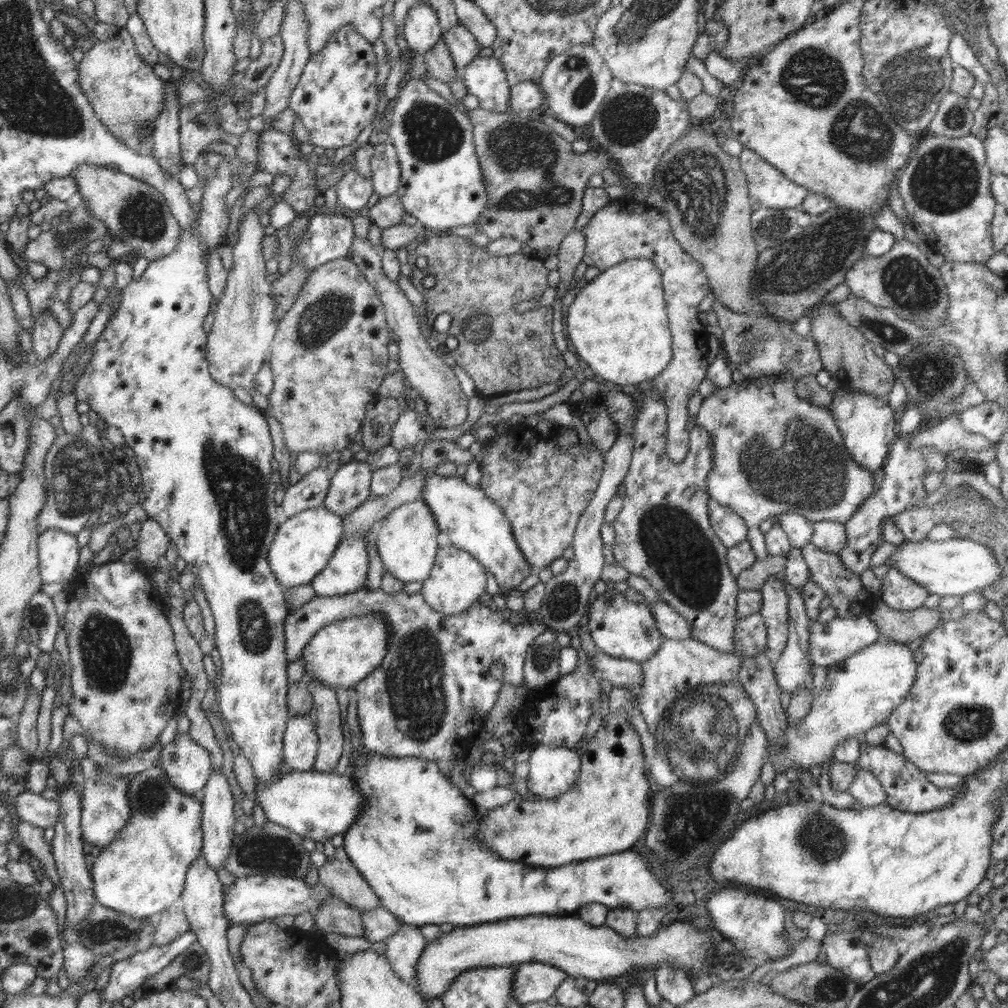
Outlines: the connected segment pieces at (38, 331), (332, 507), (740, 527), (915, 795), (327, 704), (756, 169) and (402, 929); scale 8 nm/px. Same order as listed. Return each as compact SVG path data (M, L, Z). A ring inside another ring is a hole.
M48 309L42 310L35 319L32 330L32 350L37 355L37 362L46 361L54 352L58 352L62 333L57 318Z
M347 457L331 479L323 505L334 514L345 517L354 512L370 494L372 466Z
M710 499L708 510L712 530L727 549L747 540L748 529L745 522L731 508Z
M868 742L860 745L861 753L856 766L859 769L871 772L883 786L887 795L887 804L902 812L924 813L949 806L954 799L963 792L963 786L938 788L926 779L915 764L912 764L903 754L896 753L886 746L874 746Z
M317 678L309 681L309 690L314 697L313 706L316 708L316 727L318 748L313 768L318 772L330 773L335 769L338 760L342 758L342 718L335 689L320 683Z
M745 147L739 156L739 165L744 171L752 201L760 202L761 207L796 209L810 193Z
M402 923L392 936L383 941L386 947L385 957L394 972L416 992L419 992L417 962L428 944L420 928Z

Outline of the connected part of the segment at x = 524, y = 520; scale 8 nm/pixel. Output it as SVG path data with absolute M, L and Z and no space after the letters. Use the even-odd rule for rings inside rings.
M517 426L506 434L497 433L484 445L486 458L480 464L482 476L478 486L502 509L504 516L510 521L514 540L524 554L524 559L535 568L544 569L550 566L556 559L562 558L564 550L573 548L573 536L578 521L599 485L604 456L593 443L588 448L579 442L561 452L558 445L548 439L546 428L535 431Z

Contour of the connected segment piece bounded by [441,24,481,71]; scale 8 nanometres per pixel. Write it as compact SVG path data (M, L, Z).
M456 24L443 30L441 40L446 43L458 71L466 68L472 59L479 56L481 45L465 26Z

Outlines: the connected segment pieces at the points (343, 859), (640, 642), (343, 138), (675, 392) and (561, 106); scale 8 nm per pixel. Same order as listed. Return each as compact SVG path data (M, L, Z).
M343 846L318 869L318 880L331 890L334 897L361 911L381 906L380 899L360 871L350 862Z
M606 589L604 594L598 595L596 601L588 606L584 621L588 624L590 636L598 650L614 658L642 662L649 659L664 640L656 629L649 605L646 602L628 602L624 594L615 589Z
M345 24L335 30L316 54L310 55L288 104L288 108L306 127L310 144L336 151L352 145L364 128L373 124L380 101L376 55L372 45L351 24Z
M620 197L610 200L606 206L600 208L592 216L592 219L582 228L584 238L586 239L585 255L583 261L588 266L596 266L601 271L613 267L615 264L625 260L635 258L646 258L651 260L660 271L662 277L662 286L666 301L666 312L669 320L669 329L672 337L672 360L662 372L650 381L650 384L658 392L659 396L665 402L667 408L667 443L665 453L670 460L675 463L682 462L689 449L689 432L686 431L688 424L688 400L697 391L698 385L705 378L708 365L708 337L710 333L706 331L705 326L698 320L697 314L700 302L711 292L709 280L698 261L695 261L676 240L670 228L669 221L657 208L649 207L646 203L637 202L634 198Z
M574 44L566 52L548 61L537 81L544 94L544 105L554 118L573 128L590 125L600 104L610 91L614 77L602 55L590 44Z

